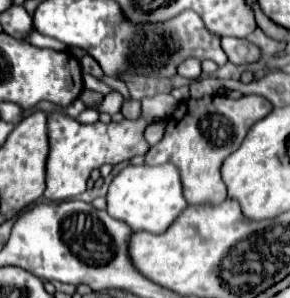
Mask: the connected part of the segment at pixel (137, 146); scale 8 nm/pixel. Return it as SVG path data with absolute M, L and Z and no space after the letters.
M153 95L141 99L141 109L145 111L145 119L123 119L119 123L93 123L93 125L81 125L77 119L71 119L63 113L49 111L47 113L47 129L49 129L49 155L47 155L47 189L45 197L49 201L61 201L75 195L81 195L85 191L89 173L93 169L99 169L103 163L117 165L121 161L129 161L135 155L145 155L149 149L149 143L145 141L143 133L147 125L153 119L169 117L177 109L177 101L173 95Z

